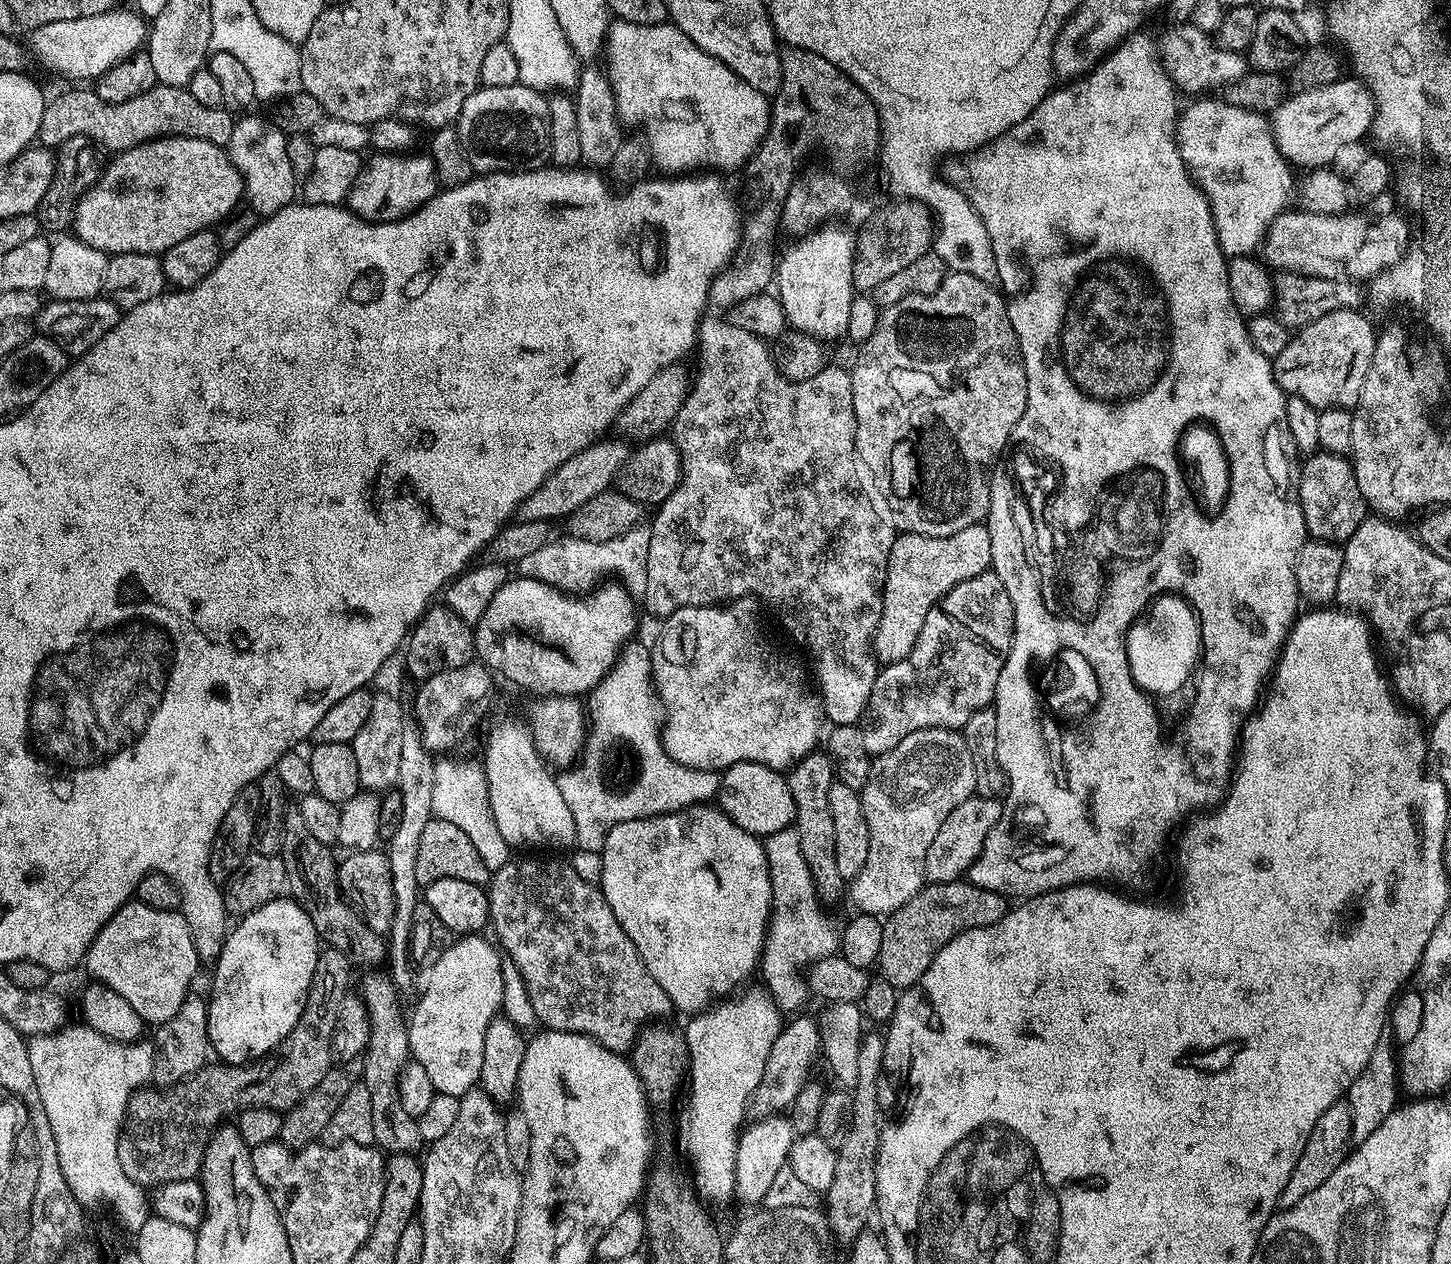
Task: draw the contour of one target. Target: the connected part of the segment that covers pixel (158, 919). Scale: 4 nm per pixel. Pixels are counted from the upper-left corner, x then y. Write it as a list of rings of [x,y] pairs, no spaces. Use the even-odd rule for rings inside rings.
[[[133,898],[112,915],[110,922],[106,922],[102,930],[98,930],[86,957],[86,968],[92,971],[93,981],[106,985],[126,998],[126,1002],[130,1002],[130,1006],[138,1010],[145,1025],[161,1026],[178,1014],[183,1000],[193,987],[192,979],[195,978],[196,971],[201,971],[202,965],[194,950],[194,936],[183,911],[154,910]]]

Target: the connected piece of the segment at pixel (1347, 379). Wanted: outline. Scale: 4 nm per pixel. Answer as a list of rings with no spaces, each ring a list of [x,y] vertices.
[[[1354,308],[1334,310],[1334,314],[1326,314],[1322,318],[1318,318],[1318,322],[1310,322],[1305,328],[1299,329],[1299,331],[1289,339],[1288,345],[1285,346],[1285,349],[1272,360],[1272,373],[1274,374],[1274,378],[1278,382],[1280,389],[1282,389],[1288,396],[1302,398],[1302,402],[1310,402],[1310,406],[1314,406],[1321,410],[1326,408],[1355,409],[1356,405],[1360,402],[1362,390],[1366,386],[1366,374],[1370,374],[1370,366],[1372,365],[1374,350],[1376,349],[1376,341],[1378,339],[1378,332],[1375,332],[1375,330],[1372,329],[1371,322],[1368,321],[1362,313],[1363,311]]]

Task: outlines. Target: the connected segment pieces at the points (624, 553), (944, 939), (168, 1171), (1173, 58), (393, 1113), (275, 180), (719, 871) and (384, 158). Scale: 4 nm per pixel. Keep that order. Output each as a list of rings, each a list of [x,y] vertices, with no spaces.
[[[641,522],[635,528],[630,529],[625,536],[597,544],[576,540],[570,535],[565,535],[564,540],[552,538],[542,548],[535,550],[529,556],[524,556],[516,564],[516,570],[519,575],[546,582],[551,588],[558,588],[565,594],[591,593],[601,583],[599,580],[603,576],[617,572],[624,579],[622,584],[628,595],[640,598],[644,595],[648,581],[646,578],[646,558],[650,550],[651,533],[651,527],[647,523]]]
[[[961,878],[952,883],[929,883],[883,923],[882,947],[876,963],[879,973],[898,990],[915,987],[942,946],[966,928],[1000,921],[1007,909],[1005,897],[972,881]]]
[[[212,1062],[176,1084],[136,1089],[128,1100],[128,1110],[118,1138],[118,1163],[126,1178],[141,1186],[197,1179],[208,1137],[221,1127],[220,1118],[228,1110],[224,1100],[267,1078],[267,1070],[256,1067],[260,1066],[229,1066],[223,1062]]]
[[[1191,22],[1186,24],[1178,24],[1167,29],[1169,32],[1165,34],[1161,40],[1158,40],[1158,55],[1160,62],[1163,64],[1166,74],[1172,79],[1173,84],[1181,93],[1196,92],[1192,94],[1204,94],[1208,87],[1223,89],[1225,84],[1234,82],[1238,78],[1242,78],[1246,71],[1246,60],[1239,52],[1228,52],[1216,43],[1215,39],[1209,33],[1198,30],[1198,26],[1194,26]]]
[[[368,974],[365,978],[365,993],[362,994],[370,1018],[370,1042],[362,1058],[364,1068],[361,1081],[370,1093],[375,1145],[391,1155],[411,1155],[423,1147],[424,1141],[416,1117],[402,1107],[399,1089],[400,1074],[411,1055],[408,1025],[400,1014],[400,992],[396,984],[387,975],[372,975],[376,974]]]
[[[252,114],[241,115],[244,117],[236,120],[226,151],[244,180],[247,207],[255,212],[257,217],[267,218],[278,214],[278,210],[297,199],[298,181],[294,166],[290,166],[290,158],[286,154],[288,136],[285,129],[279,123],[271,124],[260,116],[248,115]]]
[[[693,806],[685,808],[683,812],[668,812],[664,816],[651,816],[614,826],[614,830],[606,834],[606,842],[600,857],[602,858],[602,878],[598,885],[600,891],[604,893],[606,902],[610,902],[610,910],[614,910],[614,918],[618,918],[630,942],[634,942],[644,969],[654,978],[654,982],[658,982],[658,986],[662,986],[662,990],[666,990],[673,1007],[678,1012],[680,1010],[688,1012],[687,1014],[699,1014],[705,1011],[714,996],[720,995],[736,982],[742,981],[752,971],[754,973],[757,971],[766,943],[768,921],[772,914],[772,887],[761,837],[752,836],[746,830],[742,830],[742,826],[733,824],[719,807]]]
[[[375,154],[367,157],[361,167],[354,186],[346,201],[348,211],[361,216],[371,224],[385,224],[395,220],[405,220],[412,212],[417,212],[426,202],[430,202],[438,191],[436,167],[431,155],[412,156],[413,154]]]

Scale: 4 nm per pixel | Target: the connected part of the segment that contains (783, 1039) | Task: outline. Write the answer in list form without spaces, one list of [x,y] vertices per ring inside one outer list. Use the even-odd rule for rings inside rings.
[[[804,1015],[789,1019],[792,1021],[789,1024],[787,1021],[781,1027],[778,1038],[774,1038],[774,1046],[770,1046],[770,1054],[766,1058],[766,1070],[762,1070],[762,1082],[758,1082],[750,1101],[750,1112],[754,1114],[753,1117],[763,1118],[791,1109],[794,1098],[798,1098],[798,1090],[802,1090],[802,1086],[808,1083],[808,1071],[811,1070],[816,1056],[818,1060],[822,1049],[819,1023]]]

